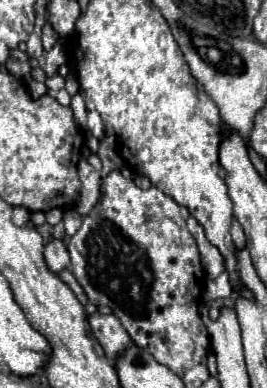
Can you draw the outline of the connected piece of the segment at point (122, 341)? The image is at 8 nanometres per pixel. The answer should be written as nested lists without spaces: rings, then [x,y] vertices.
[[[94,312],[92,316],[88,316],[88,324],[90,324],[92,334],[104,348],[106,356],[110,356],[112,360],[116,360],[118,354],[132,344],[128,332],[122,328],[120,320],[114,314]]]

